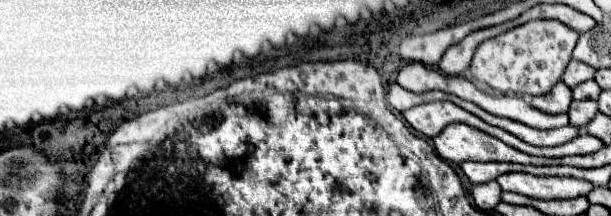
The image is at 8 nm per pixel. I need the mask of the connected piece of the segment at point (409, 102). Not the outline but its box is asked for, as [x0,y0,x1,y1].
[387,83,453,113]

